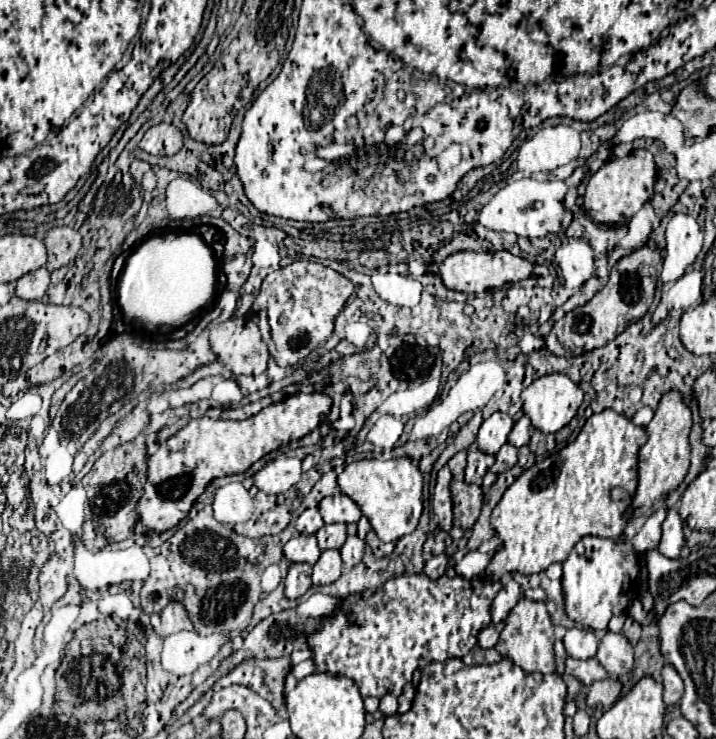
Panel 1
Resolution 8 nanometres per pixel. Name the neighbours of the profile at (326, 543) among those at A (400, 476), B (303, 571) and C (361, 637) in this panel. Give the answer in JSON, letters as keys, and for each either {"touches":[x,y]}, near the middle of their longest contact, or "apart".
{"A":"apart","B":"apart","C":"apart"}

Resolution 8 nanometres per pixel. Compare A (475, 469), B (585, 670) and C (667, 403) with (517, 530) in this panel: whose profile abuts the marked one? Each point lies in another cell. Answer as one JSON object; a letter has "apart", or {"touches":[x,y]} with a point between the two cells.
{"A":"apart","B":"apart","C":{"touches":[638,472]}}

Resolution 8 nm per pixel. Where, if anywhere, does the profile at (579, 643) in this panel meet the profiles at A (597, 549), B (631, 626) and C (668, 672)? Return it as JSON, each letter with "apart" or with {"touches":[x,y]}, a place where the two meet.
{"A":{"touches":[586,627]},"B":"apart","C":"apart"}

